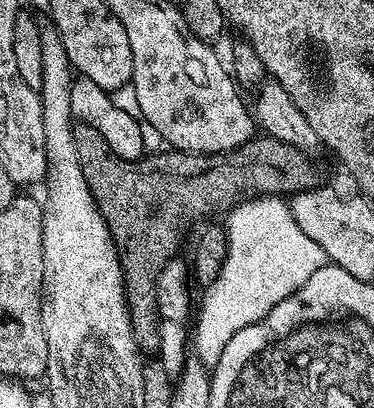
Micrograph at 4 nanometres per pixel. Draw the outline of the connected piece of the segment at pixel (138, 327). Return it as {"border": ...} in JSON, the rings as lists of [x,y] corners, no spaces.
{"border":[[[83,122],[75,125],[74,140],[76,156],[80,156],[80,168],[84,168],[88,188],[118,245],[134,339],[139,351],[150,353],[150,356],[157,355],[161,347],[156,300],[158,273],[171,265],[170,257],[178,250],[178,225],[182,217],[198,218],[217,210],[229,211],[243,195],[303,194],[305,190],[319,189],[326,178],[321,164],[313,162],[307,151],[269,136],[251,138],[233,151],[232,156],[187,154],[170,148],[165,151],[167,154],[150,152],[136,162],[112,153],[108,140],[104,140],[96,128]]]}

